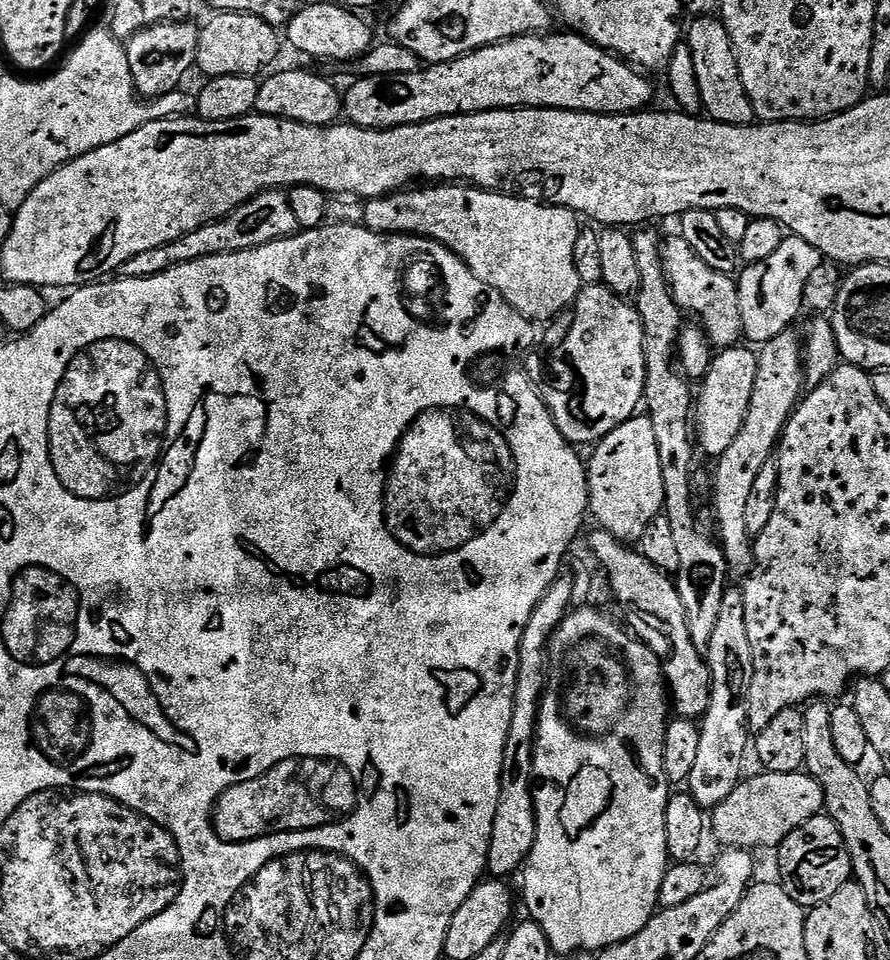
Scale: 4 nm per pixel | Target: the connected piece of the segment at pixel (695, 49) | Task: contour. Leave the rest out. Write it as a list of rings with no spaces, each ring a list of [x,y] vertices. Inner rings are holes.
[[[697,16],[686,32],[690,54],[694,54],[694,70],[698,73],[700,106],[707,119],[717,124],[729,124],[735,128],[749,127],[756,120],[756,111],[742,86],[742,78],[736,61],[736,51],[730,42],[723,19],[716,16]]]

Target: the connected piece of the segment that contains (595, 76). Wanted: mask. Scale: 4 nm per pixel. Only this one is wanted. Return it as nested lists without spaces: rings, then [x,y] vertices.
[[[563,30],[557,36],[553,34],[537,34],[534,36],[519,36],[503,40],[497,44],[491,44],[485,48],[479,48],[477,52],[467,52],[465,56],[460,56],[457,60],[442,62],[441,64],[429,64],[420,67],[417,72],[410,74],[386,74],[385,76],[360,76],[349,86],[348,92],[342,96],[342,112],[351,123],[359,128],[397,128],[398,126],[410,126],[411,124],[421,124],[437,120],[443,116],[465,116],[471,112],[493,112],[499,108],[557,108],[563,112],[599,112],[602,116],[622,116],[638,112],[649,107],[652,100],[652,84],[643,76],[639,67],[633,66],[626,60],[621,60],[614,52],[607,52],[604,48],[599,48],[583,36],[572,30]]]

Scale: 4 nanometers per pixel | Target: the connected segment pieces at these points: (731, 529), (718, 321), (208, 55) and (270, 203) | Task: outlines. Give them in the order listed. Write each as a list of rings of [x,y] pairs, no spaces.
[[[789,330],[778,334],[778,338],[766,342],[759,349],[758,379],[754,382],[754,394],[750,397],[750,410],[746,410],[746,422],[742,422],[742,431],[738,433],[738,438],[734,438],[730,450],[726,450],[726,454],[722,454],[715,461],[716,473],[712,476],[712,508],[716,511],[717,524],[715,527],[718,529],[720,547],[724,549],[724,557],[728,563],[728,575],[736,582],[747,580],[751,576],[754,566],[753,545],[750,543],[746,530],[746,505],[750,490],[758,478],[758,473],[762,471],[762,466],[769,464],[775,457],[780,435],[788,425],[788,419],[796,411],[796,406],[800,403],[802,393],[806,388],[804,349],[801,337],[796,337],[794,333],[795,331]]]
[[[674,234],[663,241],[660,249],[664,273],[676,299],[676,305],[685,313],[697,316],[699,327],[703,328],[709,341],[717,349],[734,348],[744,336],[742,310],[738,306],[738,284],[731,275],[712,270],[702,258],[691,249],[690,243],[680,234]]]
[[[218,12],[211,18],[213,20],[208,25],[200,28],[196,51],[195,67],[201,68],[205,77],[226,74],[259,77],[265,70],[273,67],[271,64],[280,56],[280,44],[282,48],[282,36],[277,29],[262,22],[262,18],[254,18],[254,14]]]
[[[269,188],[267,192],[259,192],[246,203],[239,204],[233,212],[226,214],[221,220],[215,220],[206,226],[198,226],[198,230],[194,230],[190,234],[182,234],[182,238],[178,238],[166,246],[146,250],[146,254],[138,254],[138,258],[130,258],[130,262],[124,264],[122,272],[129,280],[157,276],[174,266],[201,260],[207,256],[230,254],[266,246],[270,242],[282,240],[286,236],[295,236],[299,228],[298,218],[294,218],[294,210],[290,210],[287,191]]]

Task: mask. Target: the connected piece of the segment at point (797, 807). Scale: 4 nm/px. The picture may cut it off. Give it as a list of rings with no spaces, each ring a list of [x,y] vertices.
[[[765,772],[741,779],[726,802],[718,805],[710,816],[710,832],[725,849],[775,849],[798,826],[825,811],[824,791],[807,772]]]

